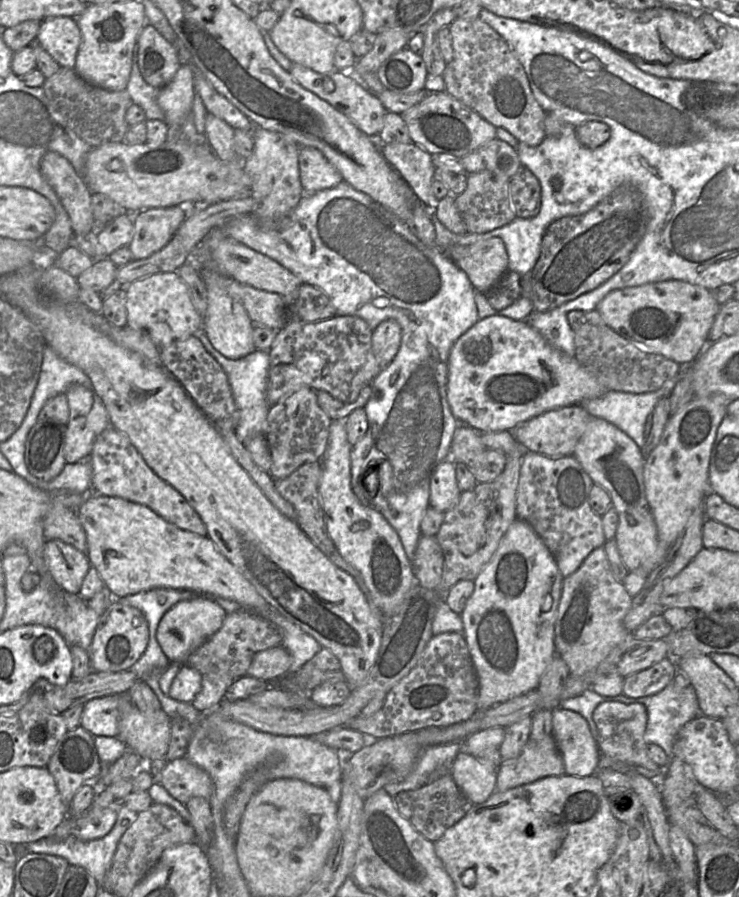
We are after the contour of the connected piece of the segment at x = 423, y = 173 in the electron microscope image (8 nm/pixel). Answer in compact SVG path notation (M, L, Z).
M413 142L381 144L380 151L410 185L420 201L434 210L438 199L431 190L435 177L432 155Z

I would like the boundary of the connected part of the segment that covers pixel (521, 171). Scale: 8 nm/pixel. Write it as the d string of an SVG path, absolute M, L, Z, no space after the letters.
M522 164L510 179L511 205L515 217L529 219L534 217L541 205L541 186L537 177Z

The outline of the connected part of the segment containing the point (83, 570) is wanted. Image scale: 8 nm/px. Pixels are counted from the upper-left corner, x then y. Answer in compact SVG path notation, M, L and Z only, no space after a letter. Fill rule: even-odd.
M48 540L44 545L47 574L65 592L79 594L91 563L87 555L61 540Z

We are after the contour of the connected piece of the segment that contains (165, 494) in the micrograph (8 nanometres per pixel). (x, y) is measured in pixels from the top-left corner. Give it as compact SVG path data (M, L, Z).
M111 425L95 439L89 460L92 465L93 493L144 505L180 529L207 536L205 524L185 497L157 476L129 438Z

